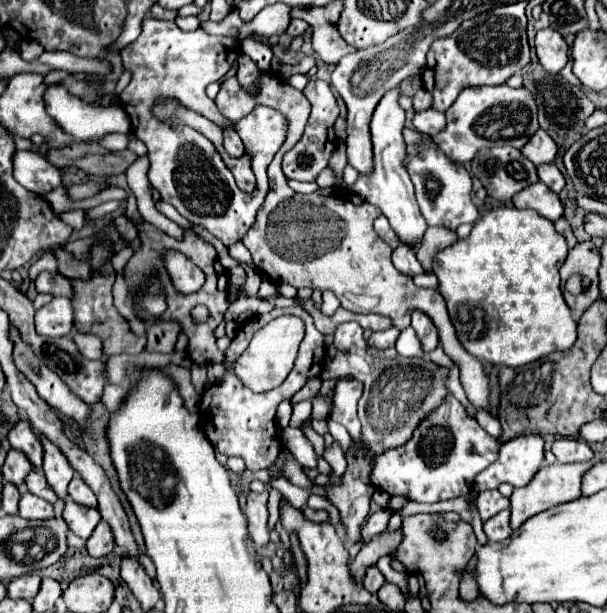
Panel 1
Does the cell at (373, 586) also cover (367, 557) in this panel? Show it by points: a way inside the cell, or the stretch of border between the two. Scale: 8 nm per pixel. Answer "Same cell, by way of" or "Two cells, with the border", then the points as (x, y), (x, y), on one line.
Two cells, with the border (362, 583), (362, 577), (364, 577), (367, 568), (376, 565)

